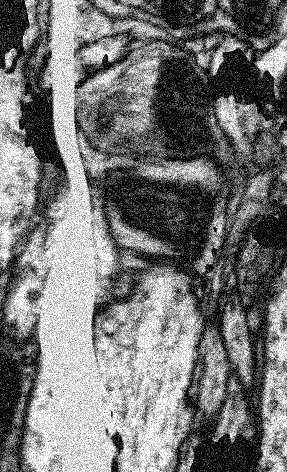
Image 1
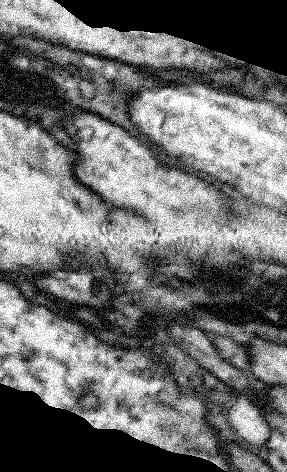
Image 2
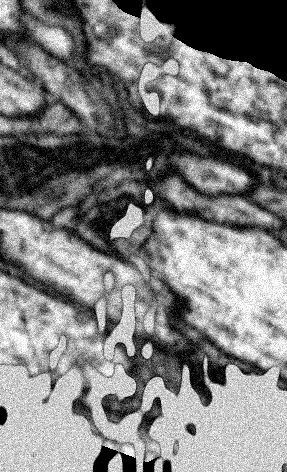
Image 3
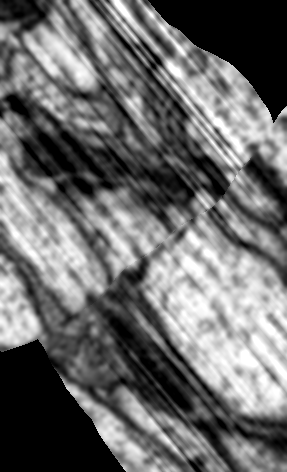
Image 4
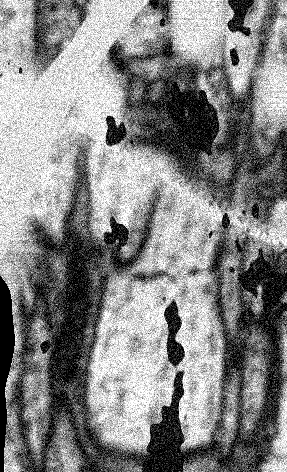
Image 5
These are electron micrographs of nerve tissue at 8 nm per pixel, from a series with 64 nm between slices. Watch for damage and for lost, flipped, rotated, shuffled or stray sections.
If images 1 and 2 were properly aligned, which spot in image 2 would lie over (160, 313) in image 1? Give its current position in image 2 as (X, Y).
(40, 196)

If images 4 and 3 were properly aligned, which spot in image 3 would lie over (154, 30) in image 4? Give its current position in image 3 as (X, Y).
(61, 18)

